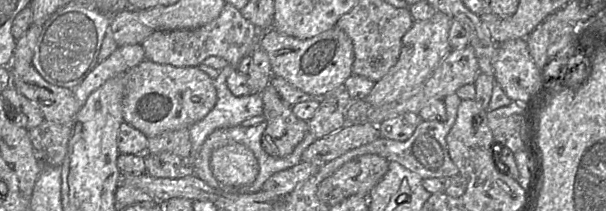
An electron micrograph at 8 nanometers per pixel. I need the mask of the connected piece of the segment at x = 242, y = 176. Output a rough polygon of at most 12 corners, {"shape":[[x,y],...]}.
{"shape":[[240,143],[215,148],[210,167],[218,178],[251,184],[259,171]]}

